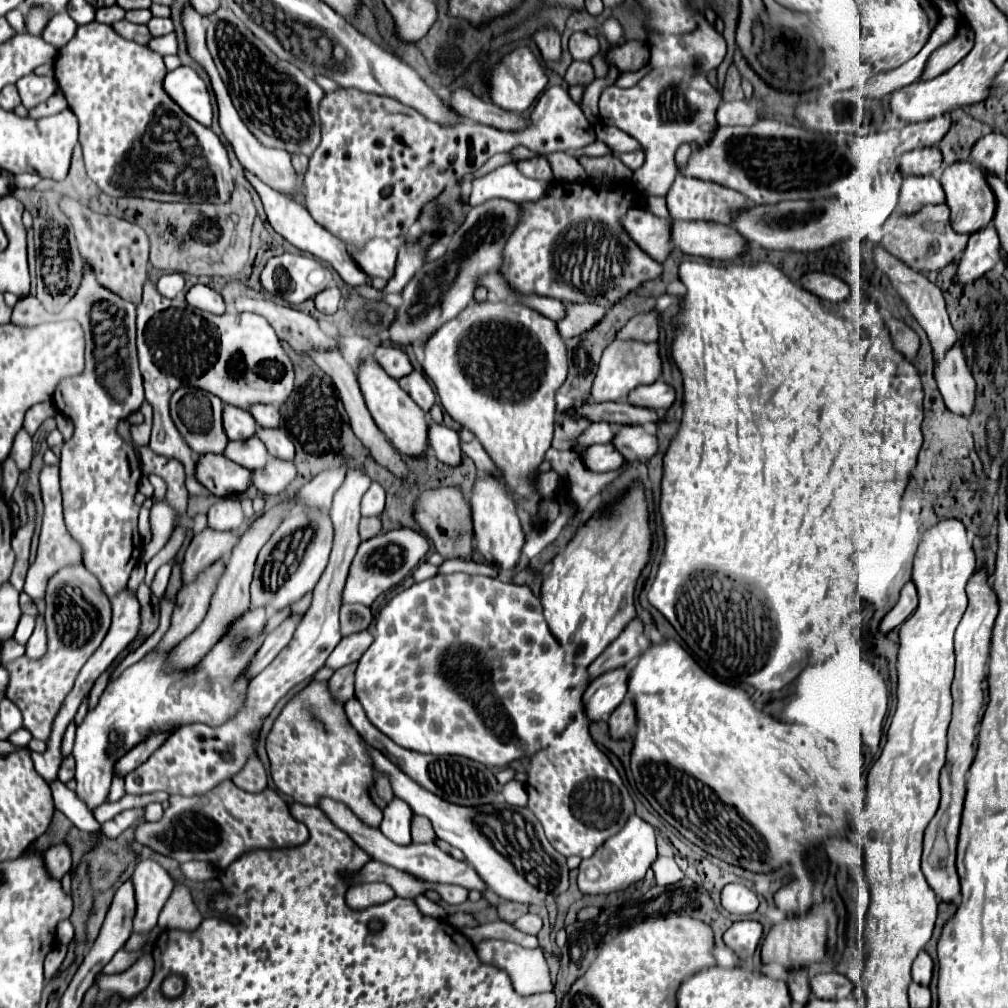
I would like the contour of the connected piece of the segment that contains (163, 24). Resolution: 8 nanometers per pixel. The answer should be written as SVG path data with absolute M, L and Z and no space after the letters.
M153 17L153 19L147 23L147 27L149 27L149 31L153 33L153 37L161 37L161 35L167 35L167 33L173 33L173 31L175 31L171 19L159 19L159 17Z

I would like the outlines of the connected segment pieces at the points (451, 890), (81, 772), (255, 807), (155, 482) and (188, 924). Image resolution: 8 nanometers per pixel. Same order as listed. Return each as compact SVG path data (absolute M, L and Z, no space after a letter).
M425 885L425 889L437 889L441 899L451 905L459 905L467 899L467 889L455 887L455 885Z
M251 609L245 613L245 621L233 629L233 637L225 637L225 641L221 641L221 645L217 645L217 649L213 649L213 653L209 653L197 669L169 677L163 671L167 653L161 653L161 657L153 657L153 661L139 661L131 665L117 681L107 685L97 707L91 709L77 727L73 745L73 757L77 763L75 793L91 813L107 801L115 763L149 733L185 723L221 725L221 721L233 717L241 697L245 695L245 685L233 685L233 677L245 669L245 661L249 661L249 657L257 651L257 645L261 645L259 637L263 633L263 625L265 609Z
M223 781L217 789L211 789L209 793L201 797L177 797L171 795L171 799L162 803L164 809L168 808L161 821L157 823L141 823L135 833L135 841L141 845L149 845L153 851L173 857L175 861L191 861L199 859L215 869L227 869L233 861L237 861L241 855L261 847L261 849L283 849L283 847L299 847L309 839L309 831L303 823L299 823L291 811L289 805L275 789L265 789L263 793L247 793L239 789L233 781Z
M155 474L146 475L146 477L154 488L153 497L156 499L163 499L166 493L166 484L163 479Z
M175 883L175 889L160 913L157 925L162 930L193 931L199 927L201 919L203 917L195 907L189 889L181 883Z

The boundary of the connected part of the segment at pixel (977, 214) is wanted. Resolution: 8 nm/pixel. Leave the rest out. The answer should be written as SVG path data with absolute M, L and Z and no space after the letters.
M965 161L965 163L957 163L957 165L949 165L943 173L941 173L941 185L947 197L947 205L951 209L951 227L957 233L977 233L981 229L985 229L997 211L997 197L987 181L987 171Z

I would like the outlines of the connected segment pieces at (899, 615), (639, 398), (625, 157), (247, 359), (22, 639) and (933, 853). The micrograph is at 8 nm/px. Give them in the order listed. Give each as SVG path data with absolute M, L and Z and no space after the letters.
M913 581L905 583L905 587L901 589L901 597L897 601L897 605L891 609L891 613L887 613L881 621L881 631L887 633L891 631L893 627L901 625L917 607L917 587Z
M657 379L651 385L641 385L629 395L629 403L645 405L647 409L669 409L675 403L675 389L663 379Z
M631 151L631 153L621 153L619 155L619 159L631 169L631 171L635 171L635 169L639 169L641 165L643 165L643 151Z
M147 279L143 285L143 303L137 307L137 349L139 349L139 367L143 375L145 399L153 405L153 433L149 449L165 457L181 457L183 463L191 459L191 449L183 443L177 433L177 427L169 423L169 397L183 385L197 385L205 391L217 395L223 403L249 409L257 403L263 405L283 405L295 389L295 363L283 349L275 329L269 321L255 313L225 313L211 315L199 309L193 309L185 297L167 299L155 289Z
M23 615L23 617L21 617L21 621L19 621L19 627L17 627L15 635L13 635L13 639L15 639L17 643L25 645L25 643L27 643L27 639L31 637L31 633L33 633L33 627L35 627L35 619L33 619L33 617L29 617L29 615Z
M987 567L975 571L967 583L969 607L955 631L955 679L953 679L953 719L949 725L949 747L947 763L941 769L941 805L925 831L925 849L923 849L923 873L933 885L933 891L941 901L959 901L959 877L955 869L955 849L963 813L965 799L965 773L973 763L973 743L975 743L975 725L979 721L979 711L983 705L983 679L985 663L989 657L989 637L999 613L999 601L991 587Z

